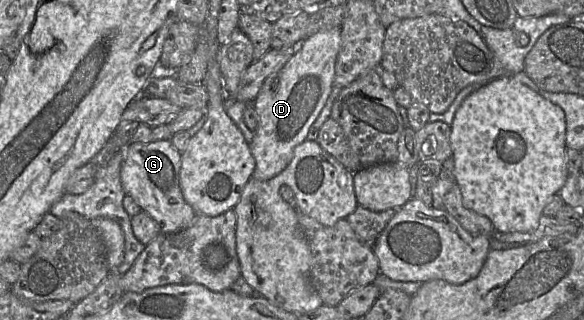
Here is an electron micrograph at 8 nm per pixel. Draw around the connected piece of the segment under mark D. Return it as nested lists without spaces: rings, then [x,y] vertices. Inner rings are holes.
[[[341,28],[318,32],[304,39],[284,67],[277,74],[270,75],[265,80],[254,100],[254,108],[259,122],[256,130],[253,131],[253,140],[249,144],[256,162],[253,178],[266,181],[278,175],[292,160],[294,148],[306,140],[310,127],[331,94],[335,77],[335,63],[340,46]]]

